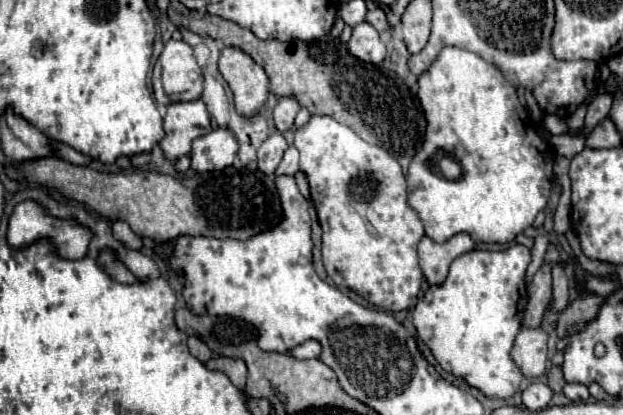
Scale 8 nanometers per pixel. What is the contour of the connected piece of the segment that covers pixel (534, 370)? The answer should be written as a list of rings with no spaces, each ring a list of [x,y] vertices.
[[[521,327],[517,339],[515,339],[515,351],[513,359],[521,373],[531,377],[541,377],[545,373],[547,365],[547,339],[549,335],[543,329],[525,329]]]

